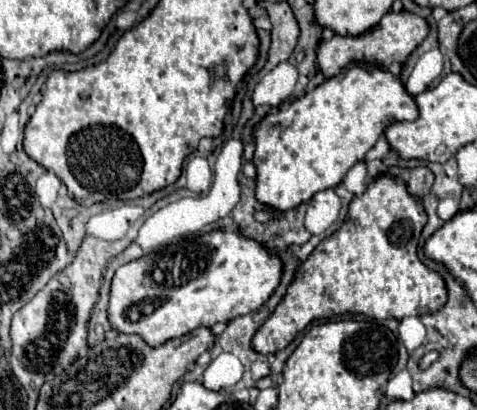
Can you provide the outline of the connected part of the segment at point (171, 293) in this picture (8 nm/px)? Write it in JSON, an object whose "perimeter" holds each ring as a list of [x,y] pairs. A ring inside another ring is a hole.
{"perimeter":[[[211,230],[123,264],[109,294],[109,320],[123,334],[139,334],[149,346],[161,346],[199,326],[229,322],[261,308],[277,290],[283,262],[255,238],[239,230]]]}

